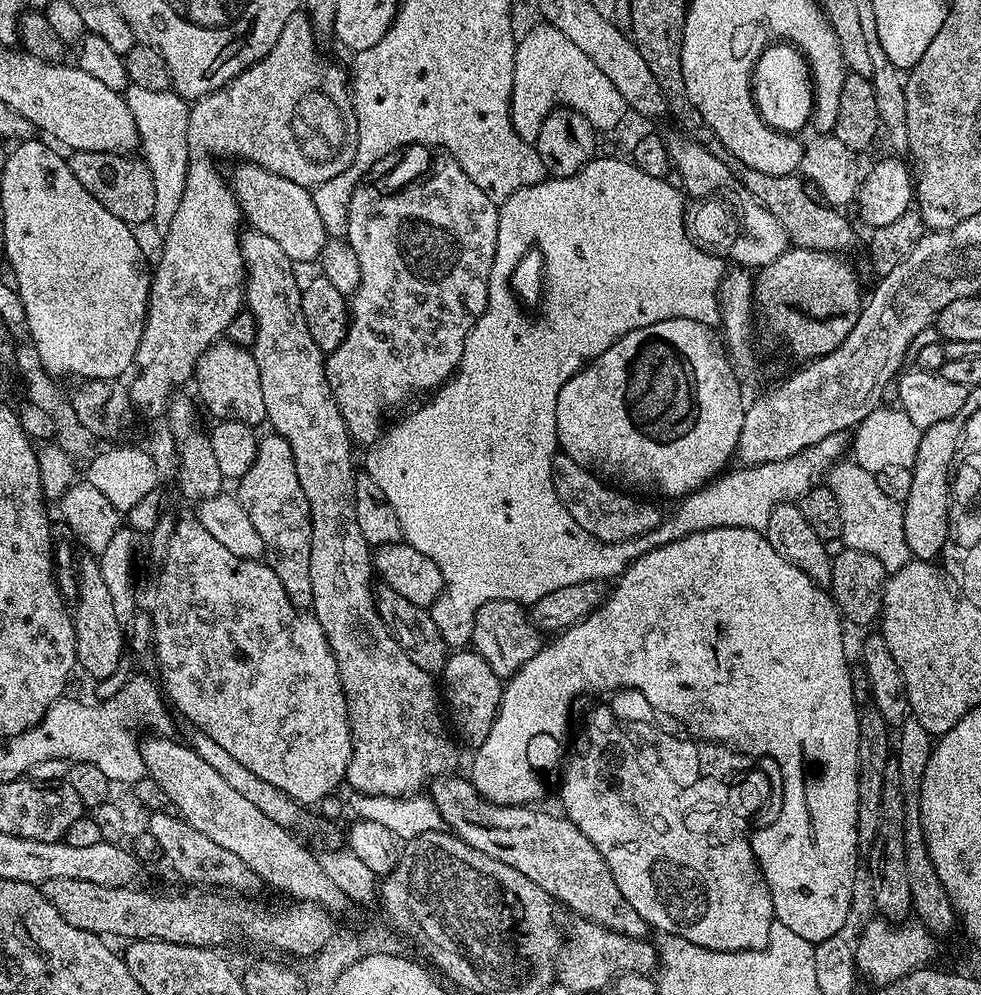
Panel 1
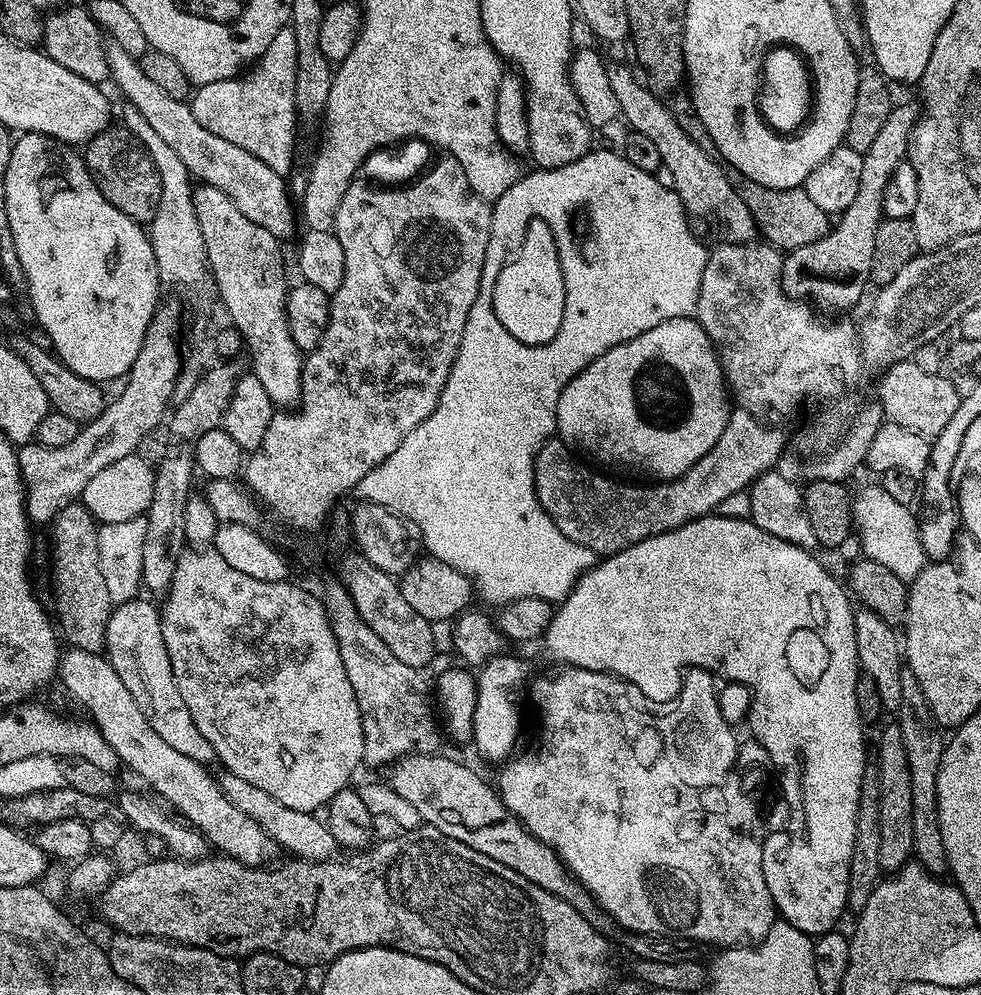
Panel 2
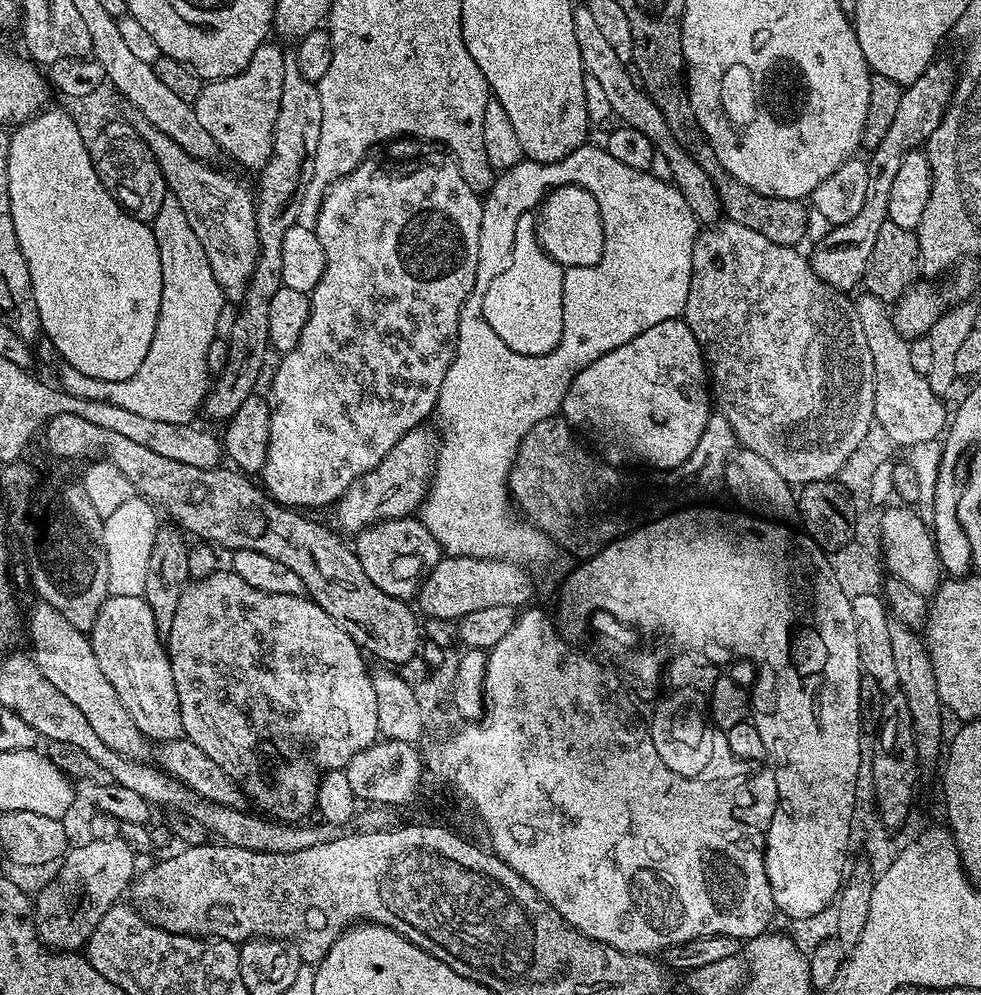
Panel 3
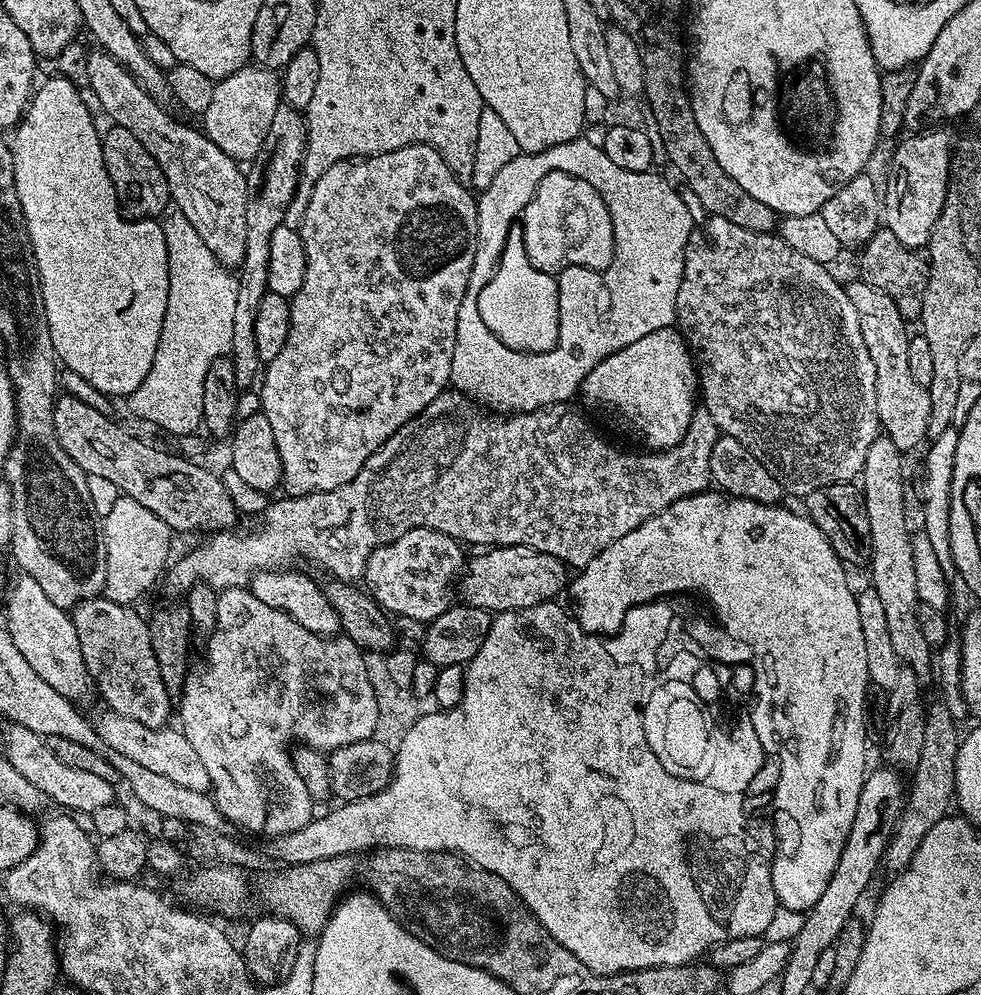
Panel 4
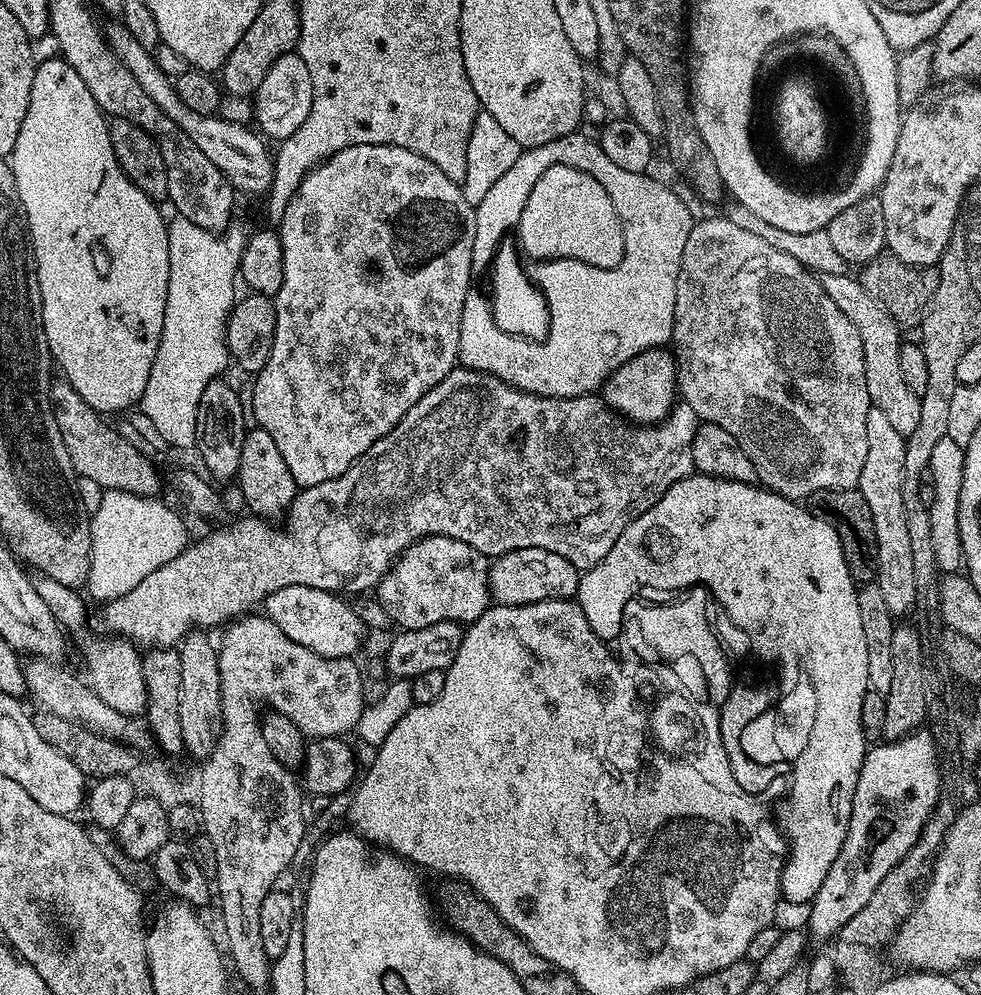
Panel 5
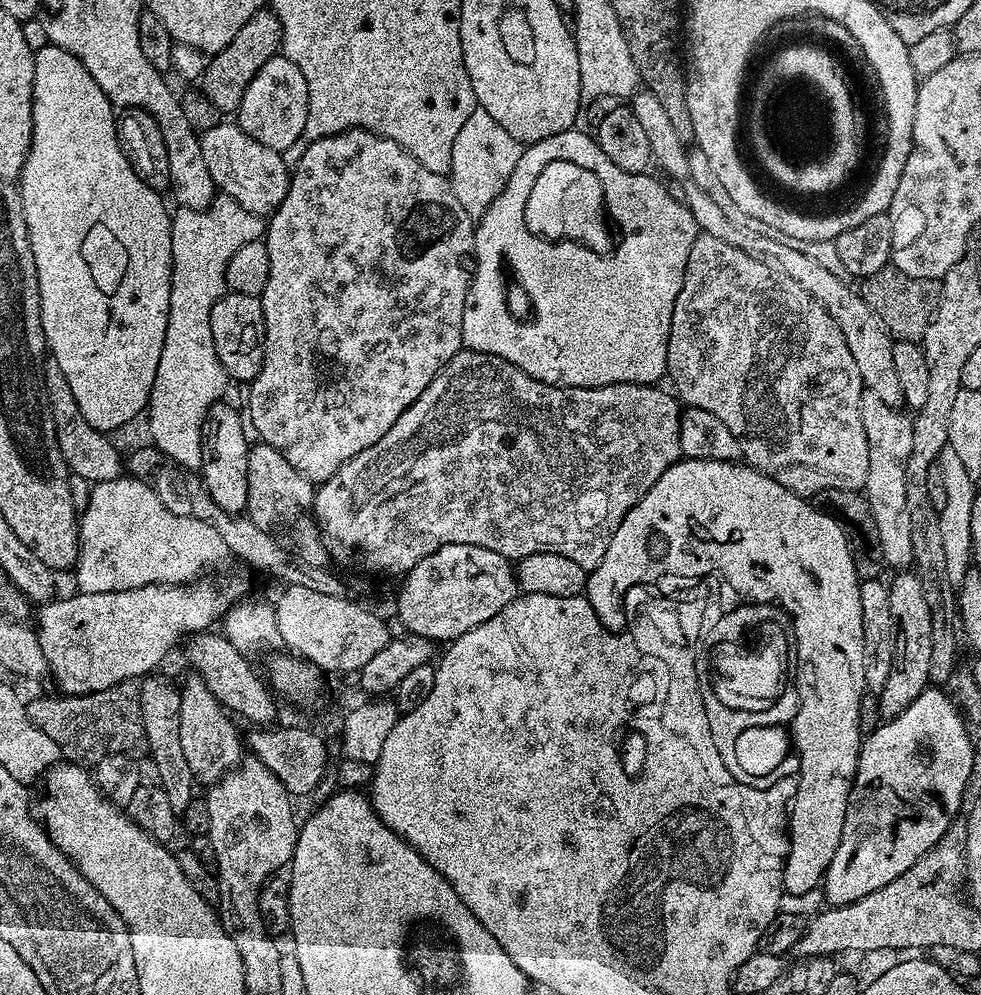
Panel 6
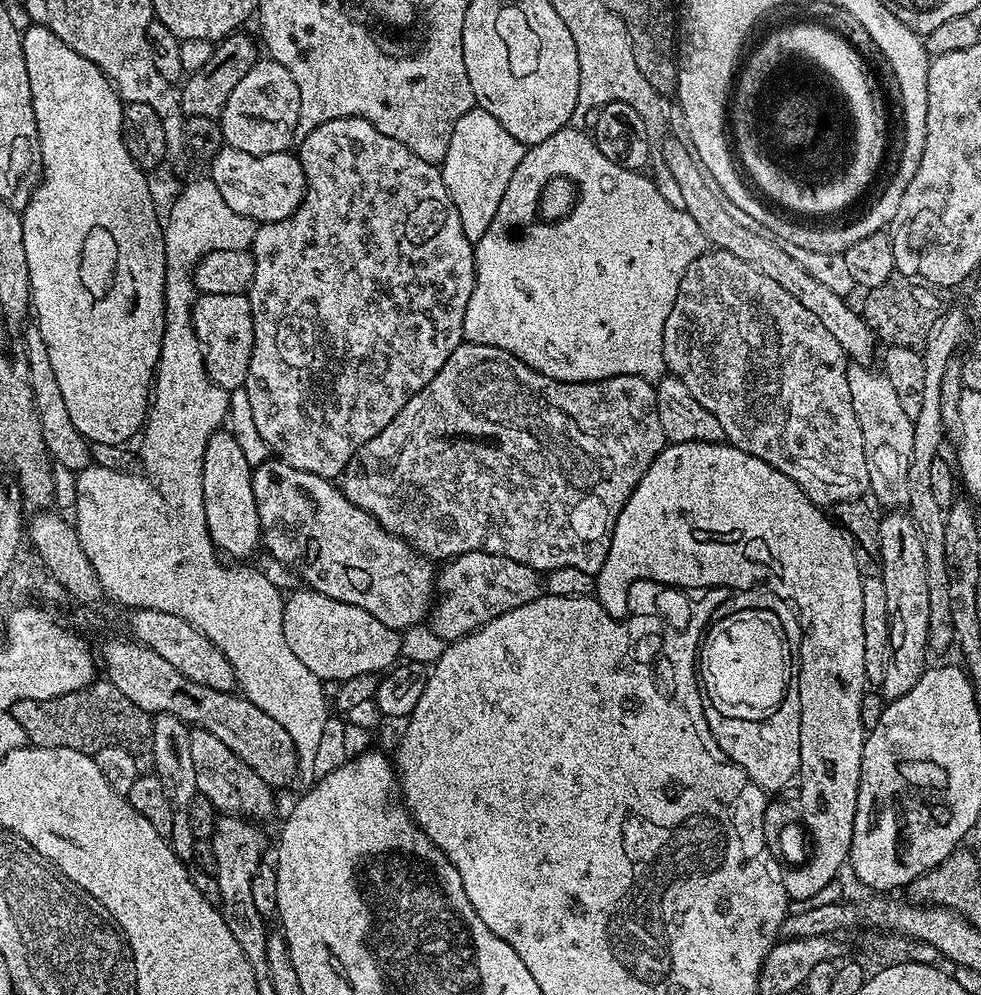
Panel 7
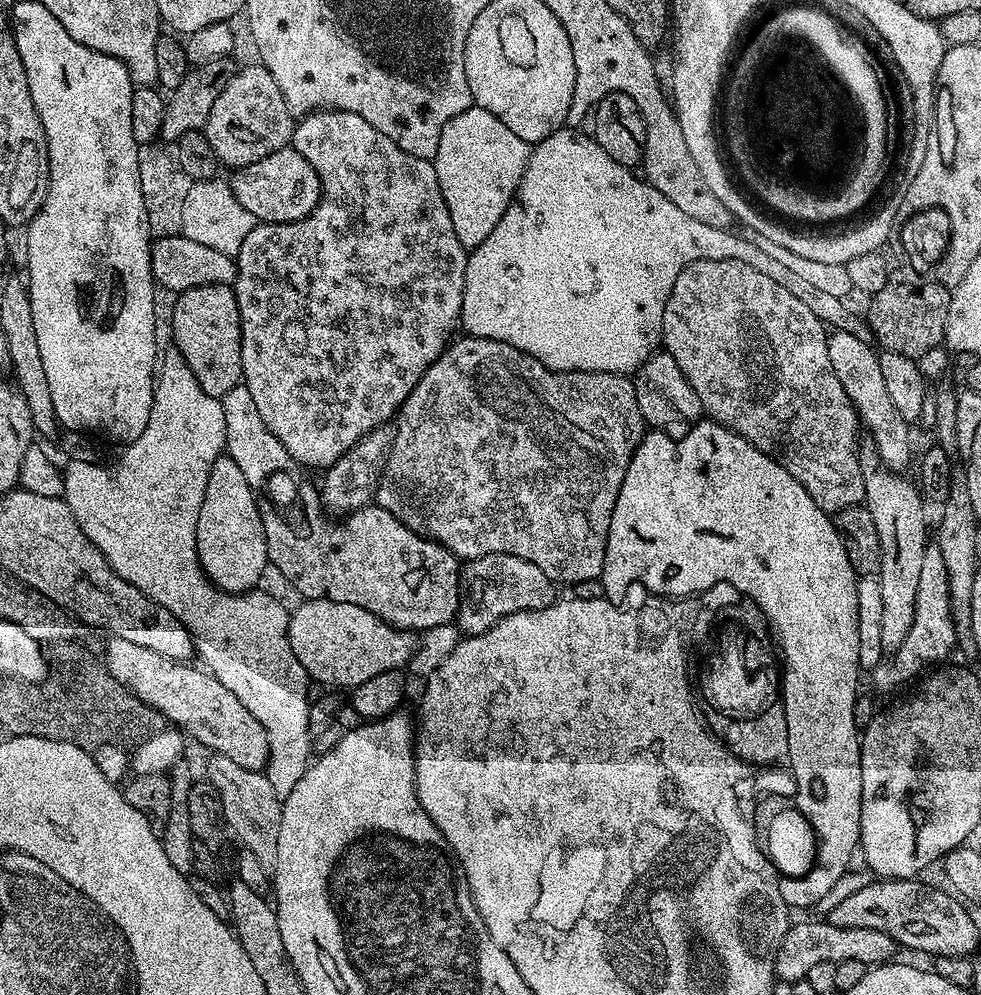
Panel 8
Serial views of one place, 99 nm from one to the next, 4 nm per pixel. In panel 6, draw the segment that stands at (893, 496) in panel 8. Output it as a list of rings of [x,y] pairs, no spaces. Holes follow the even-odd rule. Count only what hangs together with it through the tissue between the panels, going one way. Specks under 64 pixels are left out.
[[[904,570],[890,580],[890,611],[896,623],[896,653],[890,670],[890,678],[886,678],[886,686],[878,694],[881,717],[893,720],[902,714],[912,702],[929,687],[930,681],[930,606],[926,606],[926,598],[922,594],[922,582],[915,571]]]

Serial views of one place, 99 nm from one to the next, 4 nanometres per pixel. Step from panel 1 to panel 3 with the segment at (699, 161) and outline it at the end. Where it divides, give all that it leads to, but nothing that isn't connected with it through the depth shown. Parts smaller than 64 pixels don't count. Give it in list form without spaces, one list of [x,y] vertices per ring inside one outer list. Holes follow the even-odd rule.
[[[587,6],[577,7],[574,11],[574,38],[578,38],[578,54],[582,54],[585,73],[592,76],[594,82],[601,84],[602,91],[606,93],[606,98],[610,101],[613,117],[621,116],[624,119],[621,121],[627,127],[642,130],[642,134],[646,134],[646,138],[652,140],[663,163],[664,160],[668,163],[669,174],[667,175],[671,183],[675,184],[682,198],[686,198],[686,206],[690,206],[697,221],[704,226],[717,223],[721,219],[722,209],[714,182],[706,174],[706,170],[702,170],[702,166],[698,166],[698,162],[694,162],[690,153],[678,143],[674,134],[670,134],[670,126],[666,126],[666,118],[662,116],[658,106],[654,106],[648,93],[634,79],[629,65],[620,60],[618,54],[614,54],[613,48],[606,43],[606,38],[602,35]]]

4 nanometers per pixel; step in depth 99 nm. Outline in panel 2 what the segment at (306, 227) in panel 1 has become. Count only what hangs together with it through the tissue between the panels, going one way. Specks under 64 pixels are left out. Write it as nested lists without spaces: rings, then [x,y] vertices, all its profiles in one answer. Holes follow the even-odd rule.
[[[109,43],[104,53],[111,83],[116,83],[117,90],[125,96],[123,99],[133,104],[146,122],[150,122],[152,129],[166,141],[166,146],[182,158],[193,181],[222,190],[222,194],[226,194],[226,198],[230,198],[230,202],[234,202],[234,206],[238,206],[250,222],[258,222],[262,230],[270,230],[270,234],[278,238],[285,238],[295,230],[298,212],[294,200],[291,200],[289,185],[281,173],[270,170],[270,166],[266,166],[262,158],[254,158],[250,150],[242,150],[242,146],[234,146],[234,142],[226,142],[226,138],[218,138],[218,134],[206,130],[206,126],[194,118],[191,103],[170,98],[166,90],[159,89],[150,78],[146,78],[139,59],[126,54],[122,46]]]

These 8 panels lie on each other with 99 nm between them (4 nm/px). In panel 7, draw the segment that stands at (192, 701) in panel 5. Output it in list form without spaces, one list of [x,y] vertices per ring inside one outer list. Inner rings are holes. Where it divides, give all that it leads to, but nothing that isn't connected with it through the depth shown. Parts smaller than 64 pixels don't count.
[[[201,728],[195,729],[190,736],[191,760],[195,765],[195,781],[199,795],[210,798],[217,813],[230,816],[243,816],[245,818],[257,818],[256,816],[268,816],[275,810],[276,804],[272,801],[274,790],[234,750],[229,750],[214,734],[210,734]]]

